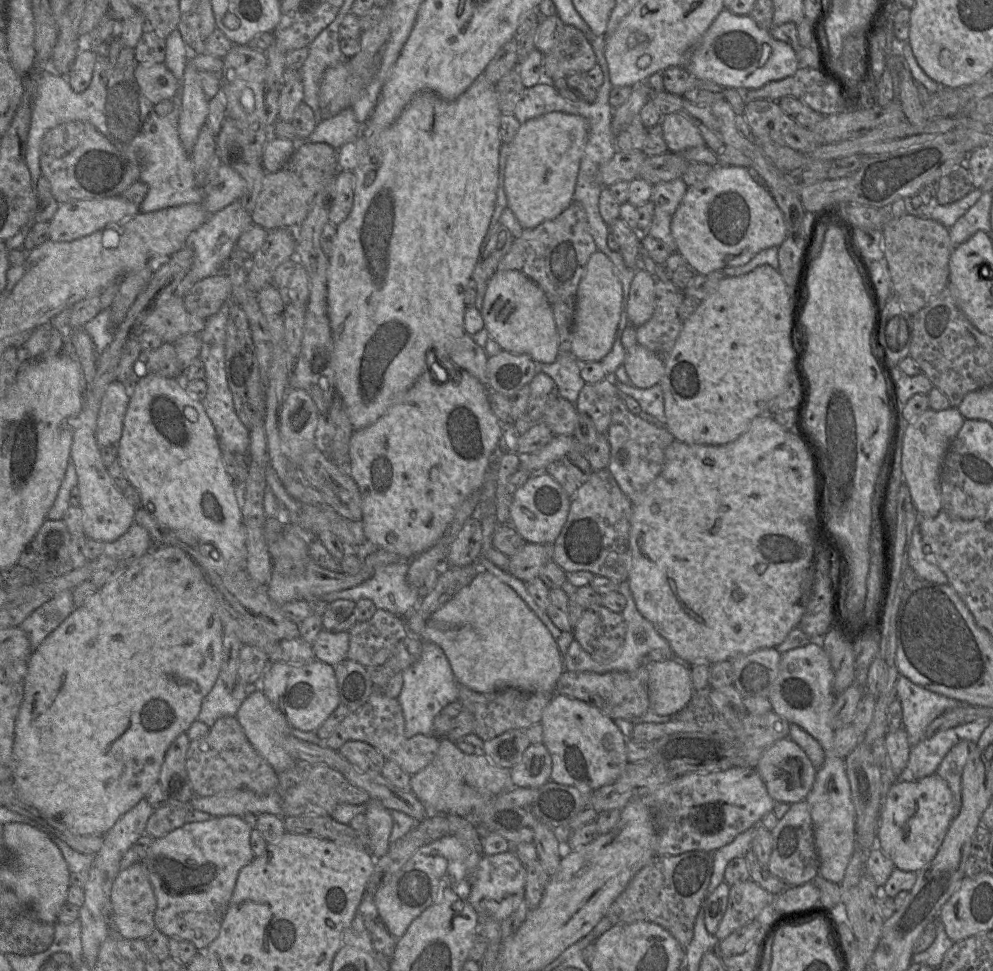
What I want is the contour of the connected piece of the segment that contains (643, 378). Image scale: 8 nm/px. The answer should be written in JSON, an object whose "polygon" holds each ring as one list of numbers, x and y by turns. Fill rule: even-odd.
{"polygon":[[636,343,626,352,623,365,631,384,647,389,661,383,665,372,664,363,652,351]]}

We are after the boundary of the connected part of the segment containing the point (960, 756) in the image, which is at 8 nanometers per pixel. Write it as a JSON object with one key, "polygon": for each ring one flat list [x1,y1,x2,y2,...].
{"polygon":[[968,740,958,742,949,750,936,770,936,774,946,781,952,792,954,816,958,814,962,804,961,782,963,769,975,749,976,743,974,742]]}

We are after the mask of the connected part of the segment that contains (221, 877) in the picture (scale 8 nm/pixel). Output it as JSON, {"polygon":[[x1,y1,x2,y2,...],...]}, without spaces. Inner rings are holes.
{"polygon":[[228,815,212,817,205,822,186,823,154,840,141,863,156,896,157,929,169,938,188,940,197,949,208,947,219,934,240,870,254,859,250,843,251,832,252,828,242,817]]}

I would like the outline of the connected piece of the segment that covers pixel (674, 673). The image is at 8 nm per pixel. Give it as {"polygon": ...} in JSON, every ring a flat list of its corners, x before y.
{"polygon":[[678,657,648,662,650,709,657,715,675,715,693,694,691,674]]}

